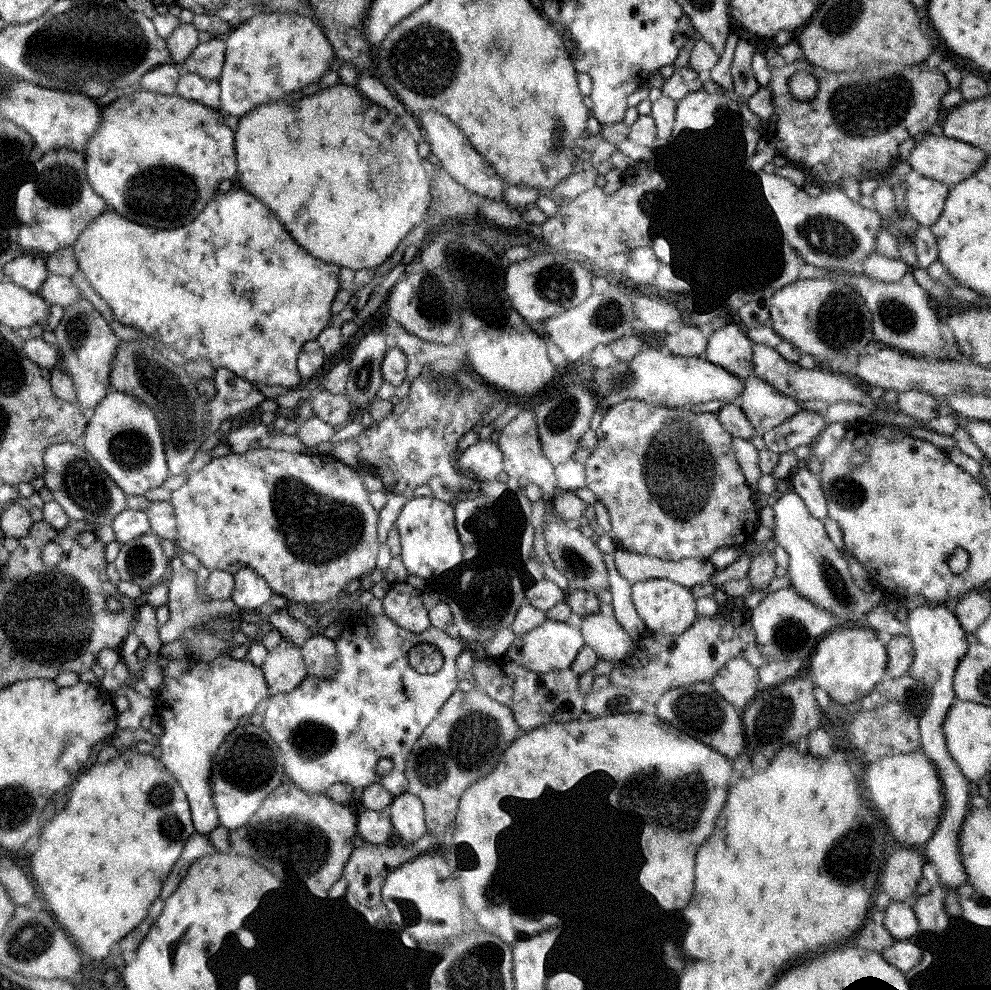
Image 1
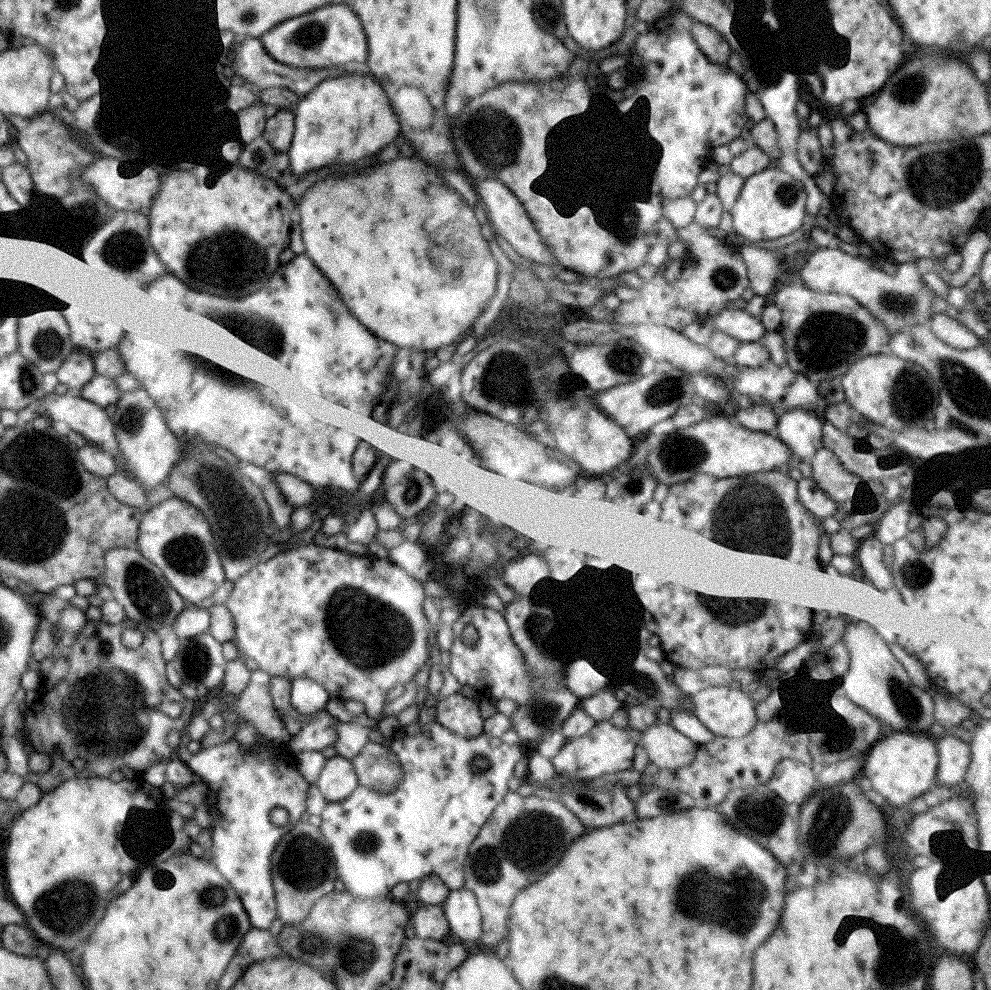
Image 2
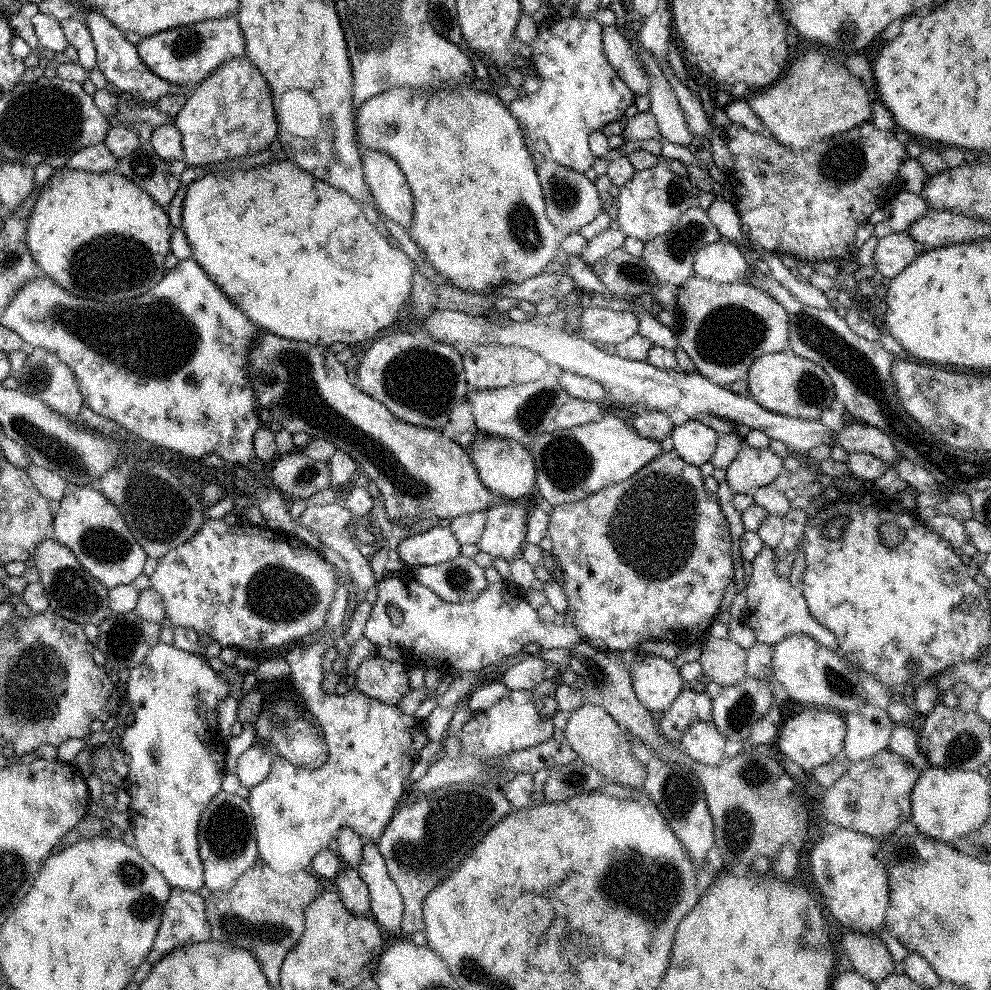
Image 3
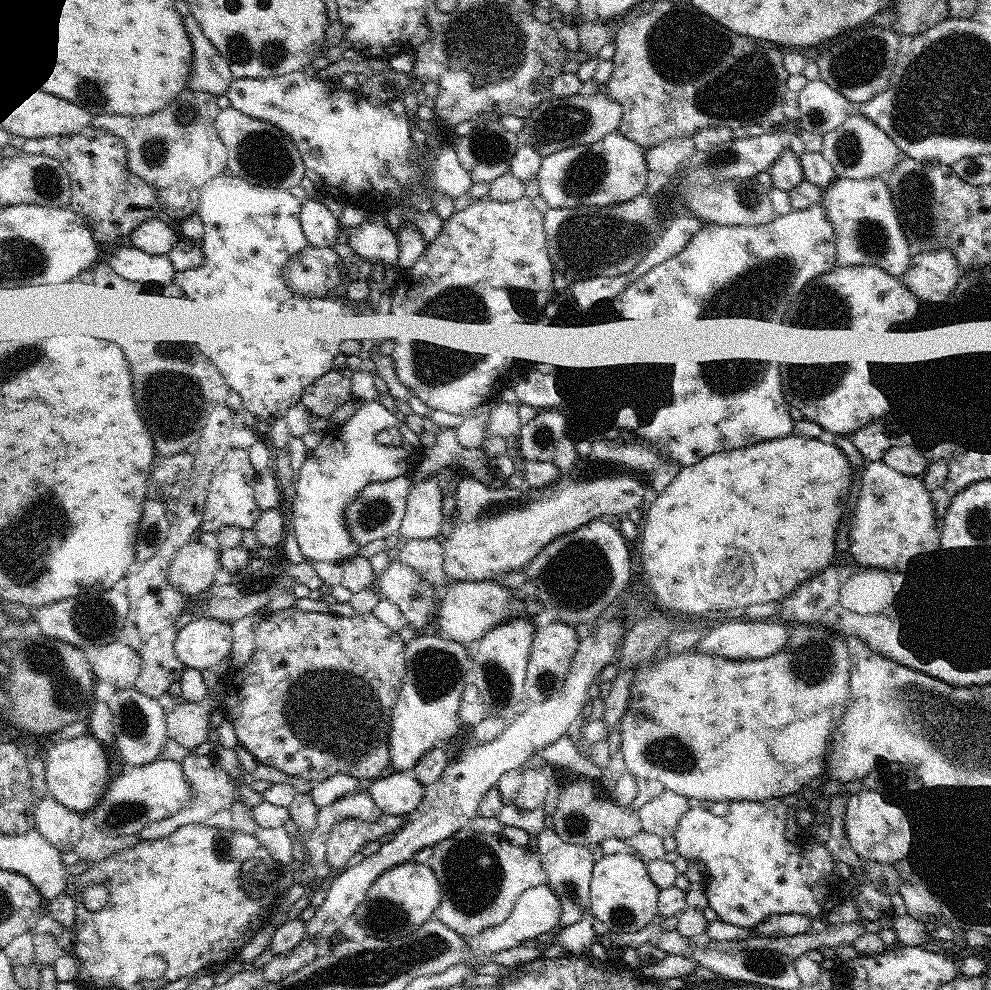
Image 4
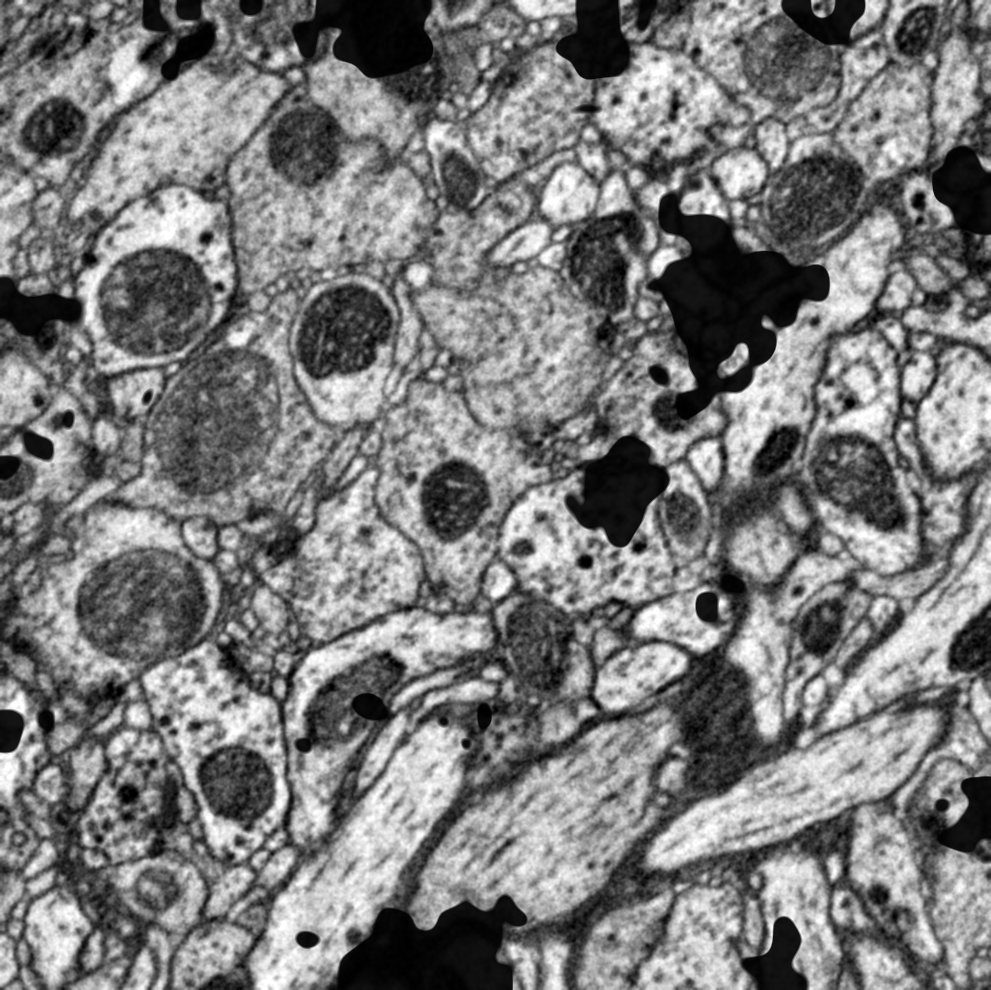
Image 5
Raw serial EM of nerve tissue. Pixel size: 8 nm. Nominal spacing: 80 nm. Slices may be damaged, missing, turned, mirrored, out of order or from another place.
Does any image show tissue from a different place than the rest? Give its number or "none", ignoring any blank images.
5

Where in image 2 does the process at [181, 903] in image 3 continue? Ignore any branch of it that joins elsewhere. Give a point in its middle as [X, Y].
[258, 946]

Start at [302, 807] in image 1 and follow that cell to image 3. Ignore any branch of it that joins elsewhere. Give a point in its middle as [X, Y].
[264, 913]

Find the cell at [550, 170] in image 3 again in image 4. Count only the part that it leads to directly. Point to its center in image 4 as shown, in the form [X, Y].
[660, 818]

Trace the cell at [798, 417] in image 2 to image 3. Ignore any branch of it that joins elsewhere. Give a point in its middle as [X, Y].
[695, 442]

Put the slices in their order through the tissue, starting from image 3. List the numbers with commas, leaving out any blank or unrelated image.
3, 4, 2, 1

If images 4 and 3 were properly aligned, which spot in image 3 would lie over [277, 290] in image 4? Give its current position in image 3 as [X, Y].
[331, 765]

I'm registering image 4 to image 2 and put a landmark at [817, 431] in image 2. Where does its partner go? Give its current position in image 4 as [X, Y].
[398, 814]

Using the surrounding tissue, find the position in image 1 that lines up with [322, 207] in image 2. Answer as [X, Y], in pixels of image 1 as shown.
[255, 134]

